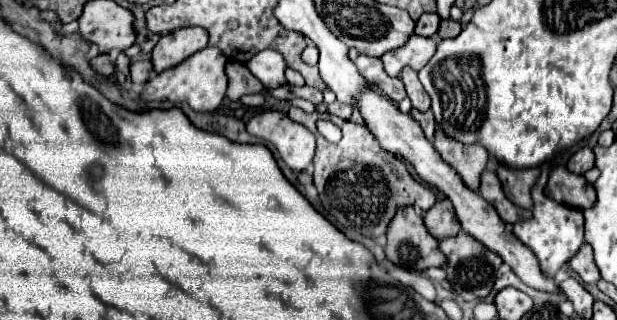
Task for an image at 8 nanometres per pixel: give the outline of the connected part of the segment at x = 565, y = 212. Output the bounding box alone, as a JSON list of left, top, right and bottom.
[514,160,584,277]

